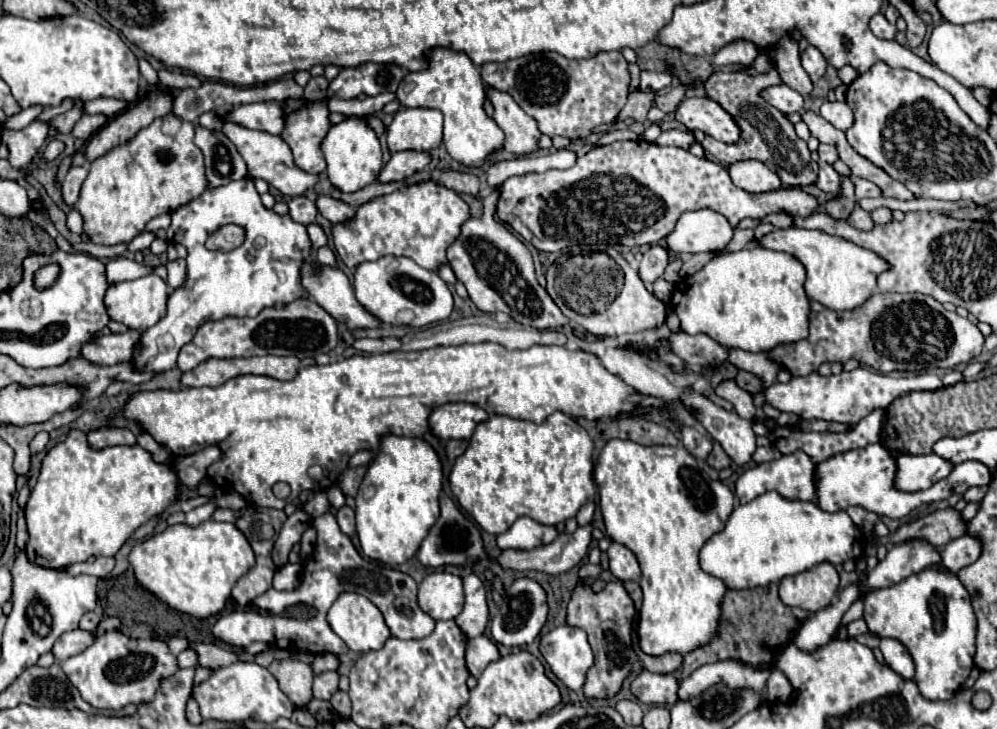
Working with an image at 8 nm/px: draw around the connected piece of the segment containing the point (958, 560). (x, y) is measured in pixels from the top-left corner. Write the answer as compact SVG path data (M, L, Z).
M968 534L948 542L942 550L940 550L940 568L956 574L960 568L972 564L978 556L980 556L980 542Z

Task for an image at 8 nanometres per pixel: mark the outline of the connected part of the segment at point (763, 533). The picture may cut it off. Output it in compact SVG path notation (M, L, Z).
M766 492L734 508L724 532L714 534L700 550L700 566L724 580L728 588L756 588L780 582L784 576L800 574L822 562L858 560L864 554L864 544L862 530L850 522L844 510L830 514L820 510L816 502L788 500L778 492Z

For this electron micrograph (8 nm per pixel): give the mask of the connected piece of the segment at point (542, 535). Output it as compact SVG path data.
M518 518L508 532L498 536L498 548L516 548L516 550L532 550L544 544L550 544L558 536L554 526L544 526L534 522L532 518Z

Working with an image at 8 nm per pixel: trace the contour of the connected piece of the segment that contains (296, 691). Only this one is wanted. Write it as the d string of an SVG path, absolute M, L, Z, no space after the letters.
M274 660L268 666L270 674L278 680L280 690L298 706L304 708L312 700L312 668L300 660Z

